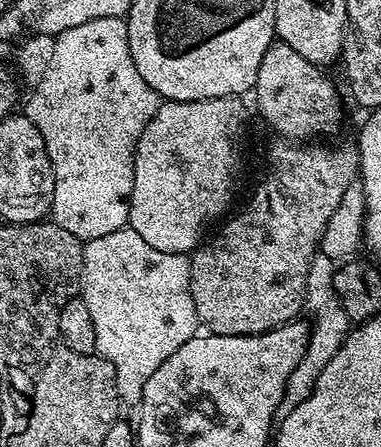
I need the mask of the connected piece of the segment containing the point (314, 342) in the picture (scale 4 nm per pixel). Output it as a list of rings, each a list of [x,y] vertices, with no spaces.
[[[318,251],[313,255],[309,262],[307,285],[305,286],[305,309],[310,313],[310,331],[307,349],[303,360],[295,367],[295,370],[288,378],[287,385],[284,387],[284,395],[276,409],[276,422],[281,422],[287,417],[296,405],[301,404],[313,392],[315,383],[319,379],[319,374],[327,367],[335,353],[342,347],[343,341],[348,337],[351,330],[351,322],[346,315],[346,311],[334,289],[334,275],[337,265],[336,262],[327,257],[323,252]]]

